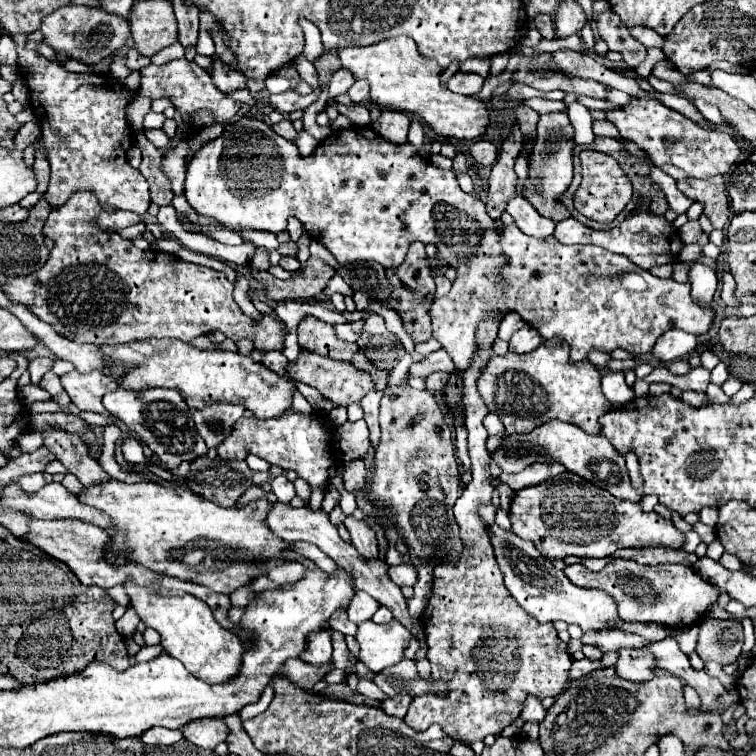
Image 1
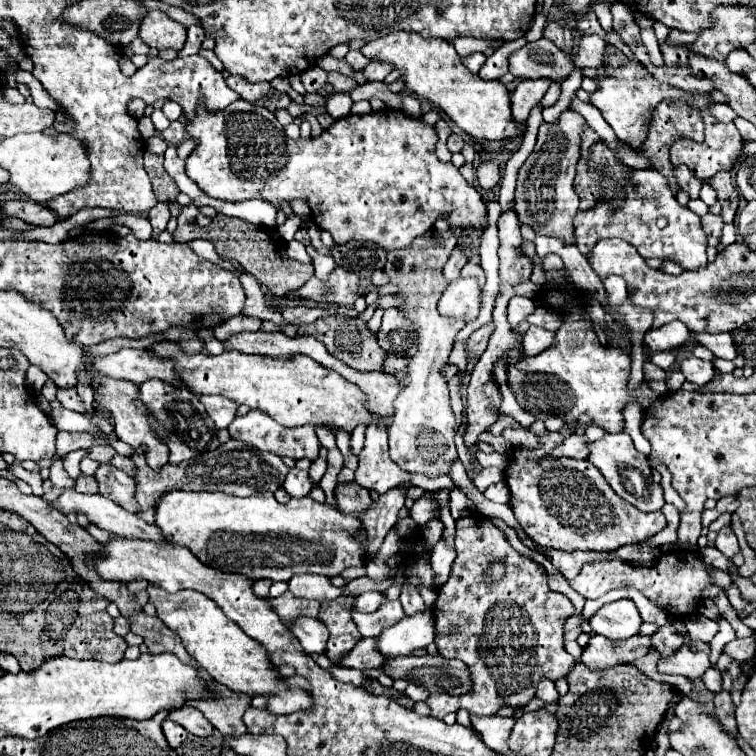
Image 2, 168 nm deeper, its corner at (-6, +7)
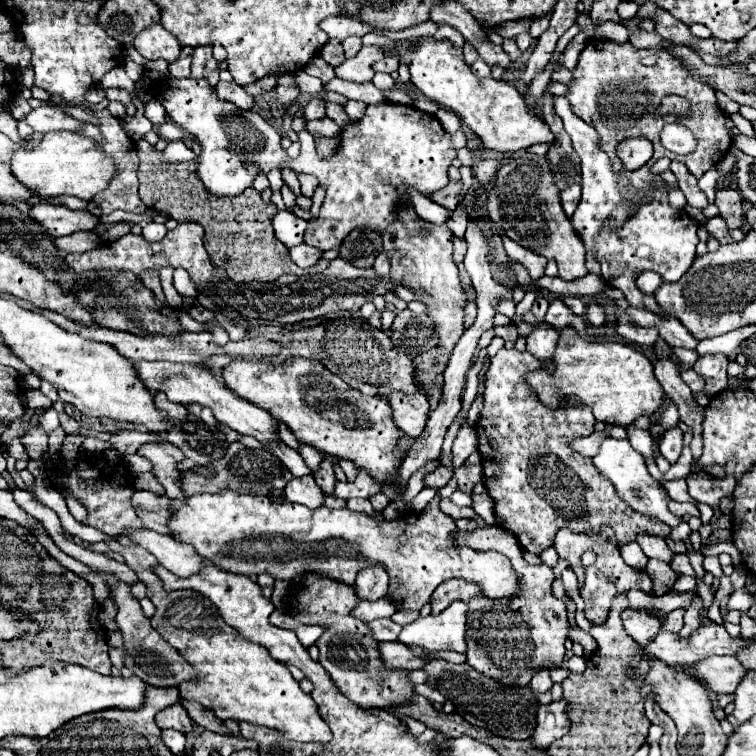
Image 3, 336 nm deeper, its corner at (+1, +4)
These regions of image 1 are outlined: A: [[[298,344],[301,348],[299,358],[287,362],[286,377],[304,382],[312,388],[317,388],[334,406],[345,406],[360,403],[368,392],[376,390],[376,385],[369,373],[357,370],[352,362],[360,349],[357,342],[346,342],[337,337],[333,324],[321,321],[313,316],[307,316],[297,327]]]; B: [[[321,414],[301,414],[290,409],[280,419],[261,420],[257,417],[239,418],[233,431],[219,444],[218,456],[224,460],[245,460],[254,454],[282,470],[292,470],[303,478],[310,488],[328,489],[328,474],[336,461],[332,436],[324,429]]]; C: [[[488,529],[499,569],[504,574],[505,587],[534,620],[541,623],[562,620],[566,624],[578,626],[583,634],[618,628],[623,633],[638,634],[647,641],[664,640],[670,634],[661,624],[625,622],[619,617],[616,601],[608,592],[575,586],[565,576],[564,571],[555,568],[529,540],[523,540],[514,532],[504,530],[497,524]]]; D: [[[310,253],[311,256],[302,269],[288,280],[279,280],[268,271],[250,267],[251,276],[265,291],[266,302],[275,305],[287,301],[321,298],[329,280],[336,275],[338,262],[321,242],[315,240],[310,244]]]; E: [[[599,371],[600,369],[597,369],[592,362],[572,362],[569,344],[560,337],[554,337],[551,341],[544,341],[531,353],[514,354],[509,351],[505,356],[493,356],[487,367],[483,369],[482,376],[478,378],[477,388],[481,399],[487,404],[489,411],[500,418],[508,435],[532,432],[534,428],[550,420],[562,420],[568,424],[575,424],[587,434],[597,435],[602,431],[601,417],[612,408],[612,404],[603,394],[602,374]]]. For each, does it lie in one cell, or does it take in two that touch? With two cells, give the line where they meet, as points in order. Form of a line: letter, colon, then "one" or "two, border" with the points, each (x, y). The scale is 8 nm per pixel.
A: two, border (301, 349), (307, 349), (320, 355), (351, 363)
B: one
C: one
D: two, border (311, 255), (320, 257), (335, 269)
E: one

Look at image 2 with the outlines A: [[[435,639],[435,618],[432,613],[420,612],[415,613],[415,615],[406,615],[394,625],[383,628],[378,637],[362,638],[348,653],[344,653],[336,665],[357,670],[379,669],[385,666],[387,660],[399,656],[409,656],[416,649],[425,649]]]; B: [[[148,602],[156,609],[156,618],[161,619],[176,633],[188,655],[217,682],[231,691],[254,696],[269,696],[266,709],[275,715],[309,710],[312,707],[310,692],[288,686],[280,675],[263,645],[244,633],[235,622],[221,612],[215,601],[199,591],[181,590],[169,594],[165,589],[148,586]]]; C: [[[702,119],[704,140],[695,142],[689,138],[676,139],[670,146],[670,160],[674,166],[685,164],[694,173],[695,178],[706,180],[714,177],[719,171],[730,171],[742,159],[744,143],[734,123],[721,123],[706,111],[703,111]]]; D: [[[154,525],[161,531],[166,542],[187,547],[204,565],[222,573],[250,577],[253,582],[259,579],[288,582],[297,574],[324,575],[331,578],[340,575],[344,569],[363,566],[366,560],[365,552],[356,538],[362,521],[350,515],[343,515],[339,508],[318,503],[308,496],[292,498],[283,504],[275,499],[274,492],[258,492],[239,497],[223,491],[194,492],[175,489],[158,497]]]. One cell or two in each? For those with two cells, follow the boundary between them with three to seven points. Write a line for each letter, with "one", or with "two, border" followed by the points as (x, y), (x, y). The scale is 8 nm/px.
A: two, border (376, 637), (376, 649), (388, 659)
B: one
C: one
D: one

